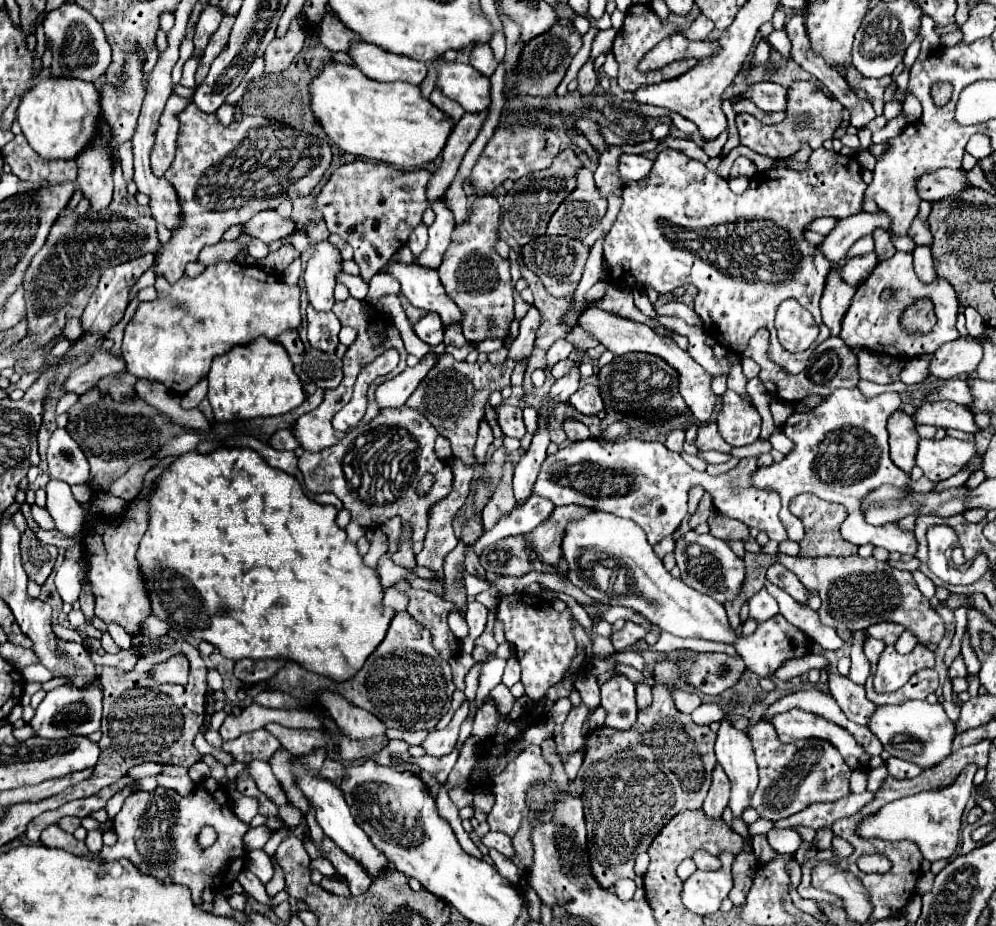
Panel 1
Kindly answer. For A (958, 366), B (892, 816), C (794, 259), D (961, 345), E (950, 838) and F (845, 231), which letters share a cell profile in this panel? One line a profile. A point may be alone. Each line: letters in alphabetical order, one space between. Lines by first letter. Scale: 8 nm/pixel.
A D
B E
C
F

